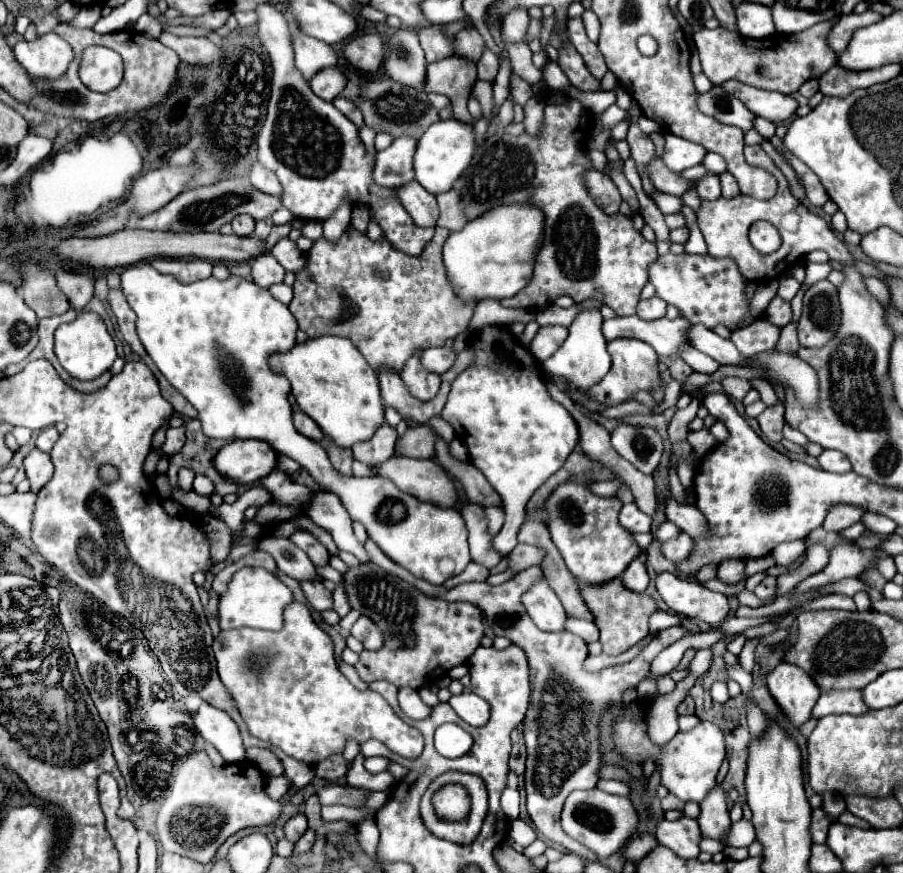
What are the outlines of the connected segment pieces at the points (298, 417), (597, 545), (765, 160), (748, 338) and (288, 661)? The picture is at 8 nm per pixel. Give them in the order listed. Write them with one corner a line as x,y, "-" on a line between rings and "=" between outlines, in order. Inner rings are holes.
294,412
294,414
292,414
292,420
294,420
294,426
296,426
296,430
298,430
300,434
304,434
304,436
316,440
316,442
324,438
324,434
322,434
322,430
318,428
318,424
314,424
314,420
312,420
310,416
306,416
304,412
=
562,482
542,504
552,542
560,550
568,570
588,582
602,584
620,576
626,566
640,556
642,548
634,542
632,532
620,526
620,498
596,496
586,482
=
746,146
744,148
746,162
752,166
766,168
770,174
776,176
778,180
778,194
772,200
754,200
746,196
736,196
736,198
718,198
718,200
702,200
700,208
696,210
696,222
700,232
704,234
704,240
708,244
708,254
710,256
730,256
736,260
742,276
746,276
750,282
762,282
762,280
772,280
778,276
784,276
800,258
804,258
812,250
824,250
830,260
838,262
852,262
852,254
848,252
846,244
836,238
832,228
816,214
812,214
804,204
800,204
788,190
788,182
782,176
782,172
776,168
772,158
760,148
760,146
-
766,220
774,224
782,236
782,246
768,256
758,254
750,240
748,240
748,228
752,222
=
758,318
758,324
750,324
746,328
738,328
738,332
732,332
732,342
736,344
736,348
746,354
758,354
764,350
770,350
776,346
780,336
780,328
=
294,600
286,606
284,626
278,632
256,628
232,628
220,632
214,638
214,654
218,660
220,680
236,700
236,706
250,734
264,742
270,742
272,746
278,746
296,760
316,764
318,760
328,758
334,752
342,752
344,742
348,738
358,740
358,744
376,738
382,744
386,744
392,752
404,758
418,758
424,750
422,734
416,728
408,726
404,720
400,720
386,704
386,700
382,700
382,696
378,696
372,690
360,694
346,680
346,676
338,670
338,664
334,660
332,638
320,626
316,626
308,606
302,602

